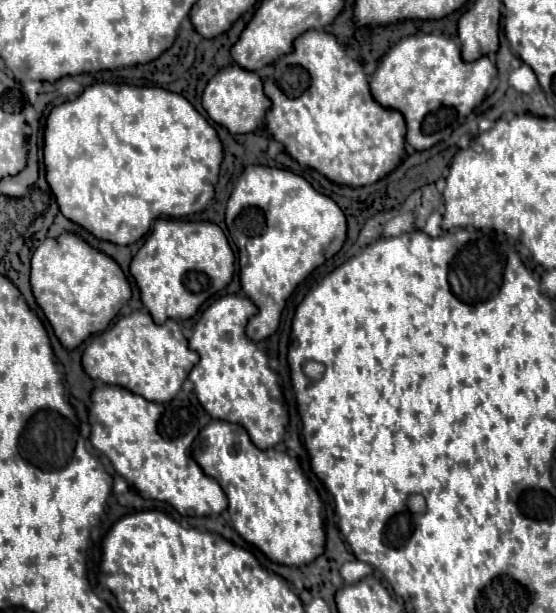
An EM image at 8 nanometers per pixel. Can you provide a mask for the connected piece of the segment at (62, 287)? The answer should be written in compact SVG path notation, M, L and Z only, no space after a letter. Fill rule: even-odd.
M62 232L58 238L46 238L36 248L30 282L54 334L66 348L76 348L88 336L102 332L132 298L130 282L118 262L72 232Z

